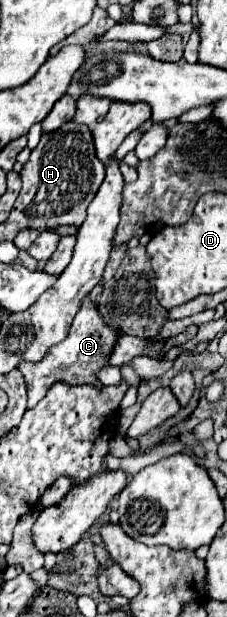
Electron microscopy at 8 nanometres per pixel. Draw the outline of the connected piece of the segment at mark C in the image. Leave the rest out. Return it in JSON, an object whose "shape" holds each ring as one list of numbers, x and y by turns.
{"shape":[[89,296,83,300,83,306,79,310,79,314,75,316,73,324,71,324,71,330,69,330,69,336,55,344,47,356,39,362,39,364,31,364,31,362,23,362,19,366,19,370,23,372,25,376,25,384,27,384,27,408,33,408,45,394,47,390,55,384,55,382,67,382,67,384,97,384,99,380,95,378,95,372,103,366,109,366,109,356,111,356,111,350,117,342,117,336,119,332,109,328,99,312,97,312,97,306,91,304]]}

